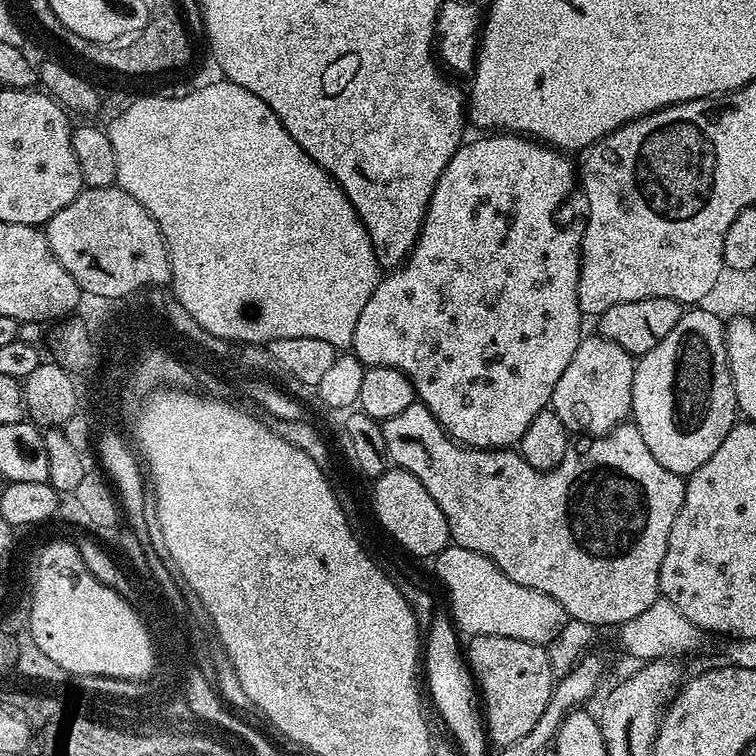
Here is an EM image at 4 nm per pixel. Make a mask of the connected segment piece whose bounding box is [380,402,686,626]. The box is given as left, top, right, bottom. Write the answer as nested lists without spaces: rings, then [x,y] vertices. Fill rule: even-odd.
[[[419,402],[406,406],[406,410],[394,414],[394,418],[383,421],[380,429],[382,430],[382,438],[386,438],[389,461],[395,467],[414,474],[418,478],[418,482],[422,482],[422,486],[426,486],[430,498],[434,498],[434,502],[438,502],[438,510],[442,510],[442,514],[446,514],[451,543],[455,547],[474,550],[478,554],[490,558],[490,562],[498,565],[502,570],[502,574],[506,574],[506,578],[518,582],[518,586],[526,586],[530,590],[539,592],[541,597],[547,599],[549,596],[554,603],[561,604],[564,607],[565,617],[581,620],[593,626],[600,626],[600,624],[619,626],[630,618],[638,618],[638,614],[642,614],[642,610],[648,609],[660,596],[662,558],[666,558],[666,544],[670,542],[670,526],[674,526],[674,518],[678,518],[678,510],[682,510],[686,480],[685,477],[666,470],[666,466],[662,466],[662,462],[658,462],[658,458],[654,458],[654,454],[650,454],[650,446],[646,446],[646,441],[642,439],[642,430],[638,430],[635,422],[619,424],[618,427],[609,430],[606,435],[587,441],[588,449],[584,452],[584,460],[588,463],[588,552],[576,541],[576,536],[572,533],[571,526],[568,525],[568,491],[571,490],[572,483],[575,482],[576,475],[580,472],[580,460],[576,457],[576,454],[568,455],[557,468],[551,468],[549,472],[543,472],[542,470],[534,470],[534,466],[530,466],[530,462],[526,462],[521,458],[519,451],[516,450],[466,448],[464,445],[456,443],[448,435],[448,431],[440,425],[438,418],[434,418],[434,414],[430,414],[427,406]]]

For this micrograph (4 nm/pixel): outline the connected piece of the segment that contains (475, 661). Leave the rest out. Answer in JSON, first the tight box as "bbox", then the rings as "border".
{"bbox":[466,634,554,750],"border":[[[482,634],[467,641],[466,659],[482,697],[487,739],[502,750],[518,742],[518,738],[526,738],[534,722],[538,722],[542,710],[546,710],[546,702],[550,702],[554,687],[547,647],[543,643],[522,642],[518,638],[506,638],[498,634]]]}

